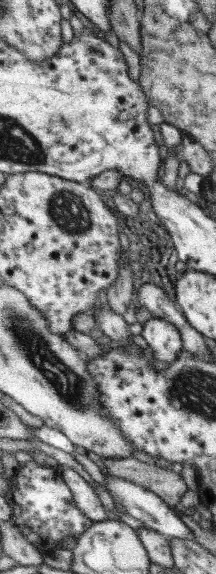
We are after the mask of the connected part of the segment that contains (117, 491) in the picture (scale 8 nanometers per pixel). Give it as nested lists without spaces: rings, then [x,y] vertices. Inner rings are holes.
[[[106,475],[106,490],[115,502],[119,502],[125,512],[140,520],[147,529],[154,530],[166,538],[185,538],[194,540],[193,533],[177,517],[172,507],[167,506],[153,492],[143,490],[131,480]]]

